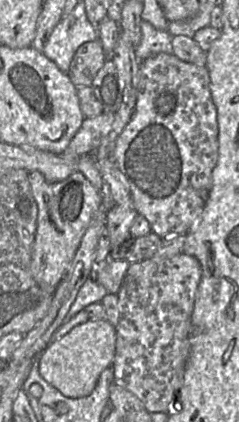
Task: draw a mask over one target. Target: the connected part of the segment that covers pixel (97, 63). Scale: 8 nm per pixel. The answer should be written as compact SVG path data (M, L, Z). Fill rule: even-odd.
M99 41L86 42L74 54L67 75L77 88L91 86L107 59Z

